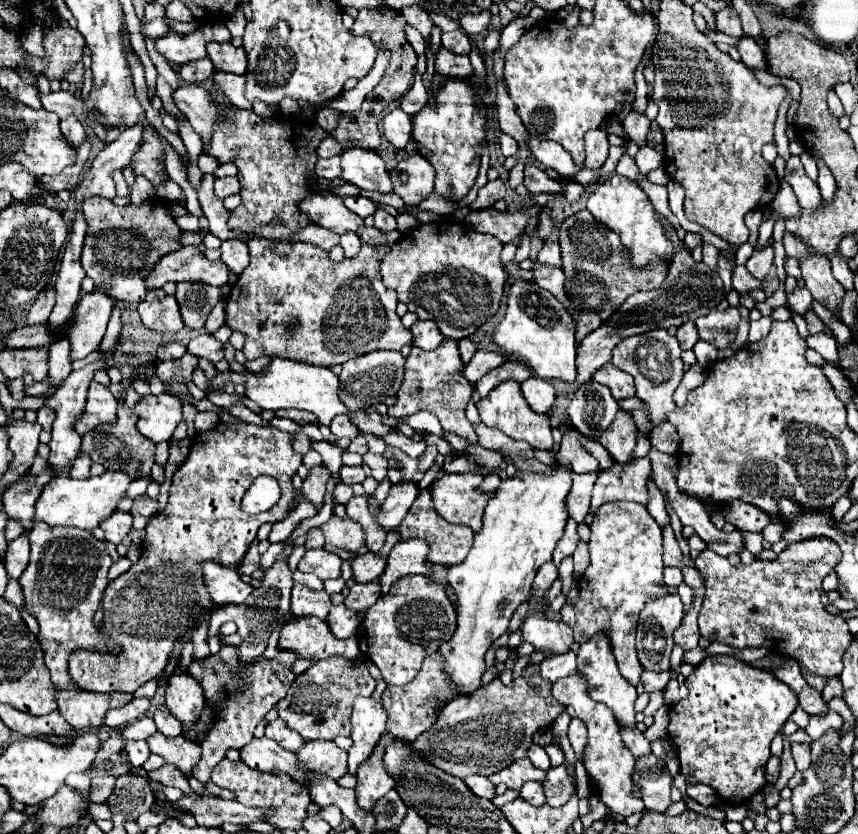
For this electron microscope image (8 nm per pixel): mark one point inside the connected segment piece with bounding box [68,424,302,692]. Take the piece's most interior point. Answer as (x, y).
(148, 609)

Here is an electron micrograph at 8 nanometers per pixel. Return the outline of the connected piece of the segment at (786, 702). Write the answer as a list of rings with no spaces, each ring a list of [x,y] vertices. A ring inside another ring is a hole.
[[[708,656],[686,678],[688,698],[670,706],[668,736],[678,750],[682,774],[686,782],[700,782],[712,786],[724,802],[742,804],[752,792],[766,786],[764,766],[770,758],[770,742],[782,730],[790,714],[798,706],[798,698],[790,686],[778,682],[770,672],[754,668],[734,656]]]

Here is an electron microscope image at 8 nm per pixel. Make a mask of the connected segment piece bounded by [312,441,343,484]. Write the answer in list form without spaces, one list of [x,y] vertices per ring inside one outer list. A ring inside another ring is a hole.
[[[326,441],[312,442],[312,448],[317,450],[322,456],[323,463],[334,472],[336,484],[340,484],[340,469],[342,467],[342,450],[337,446],[332,446]]]

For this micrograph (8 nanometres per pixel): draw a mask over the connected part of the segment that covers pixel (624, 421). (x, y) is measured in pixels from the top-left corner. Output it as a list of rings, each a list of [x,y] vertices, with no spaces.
[[[620,410],[610,428],[606,428],[606,432],[598,436],[598,442],[610,452],[614,462],[626,464],[632,458],[636,446],[636,426],[630,420],[630,414]]]

